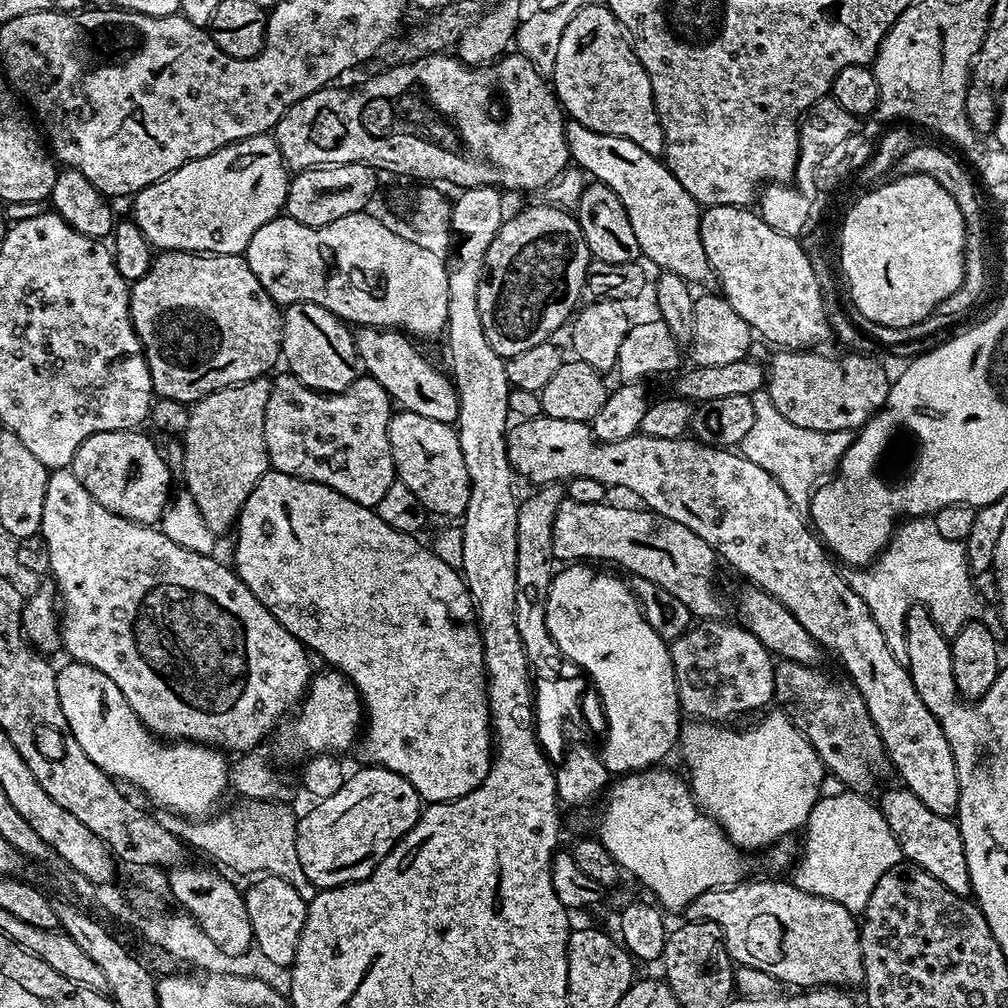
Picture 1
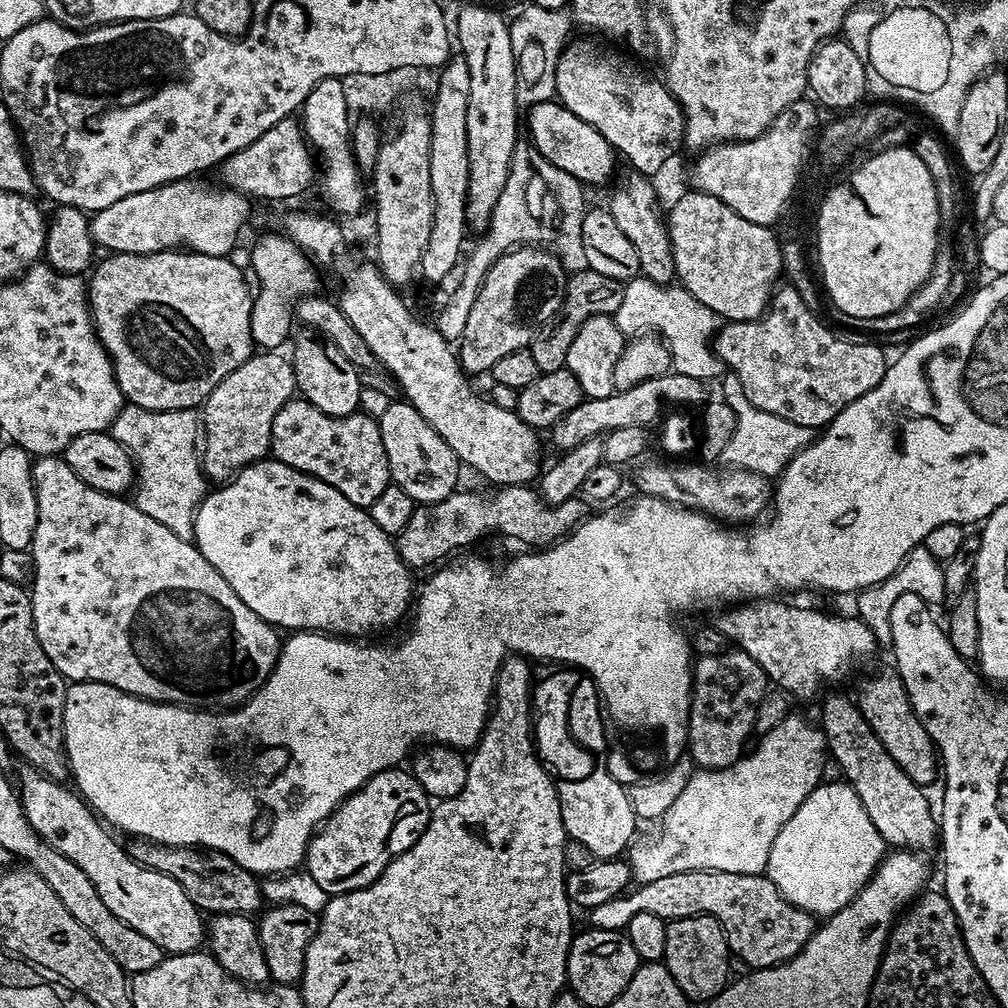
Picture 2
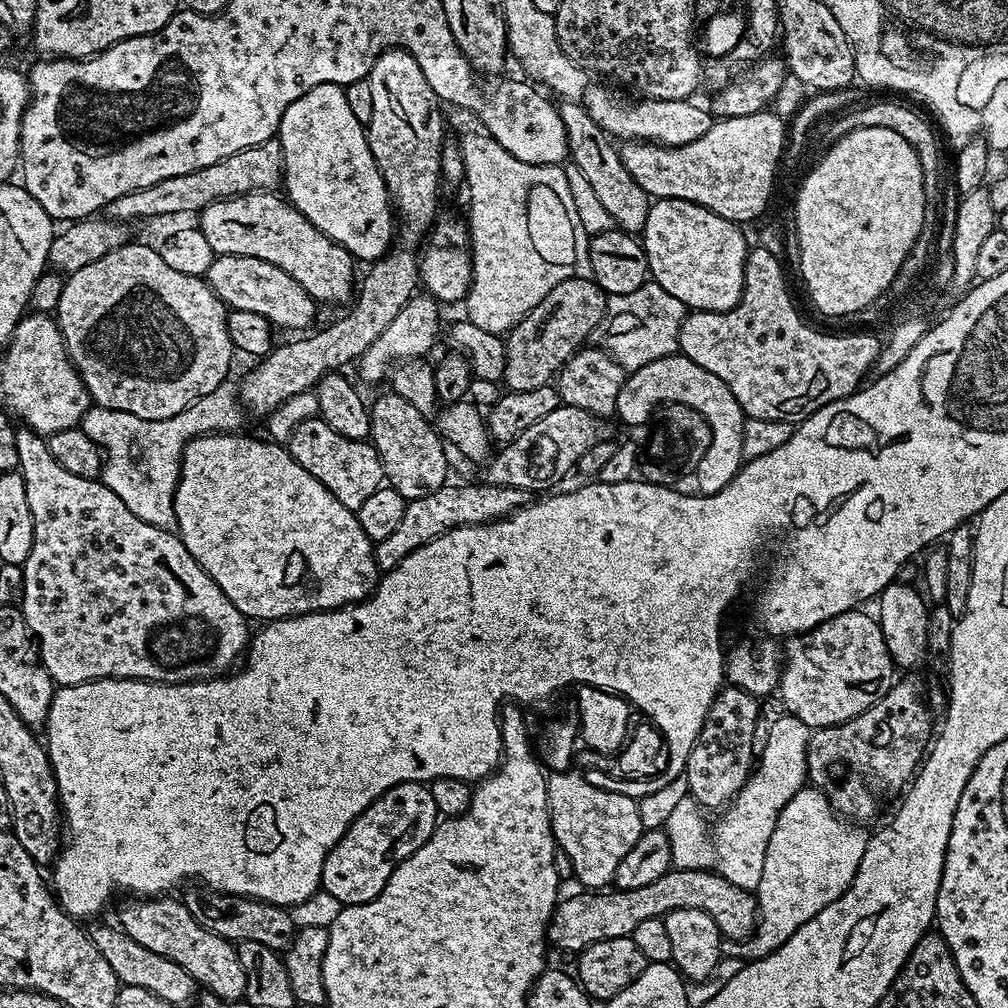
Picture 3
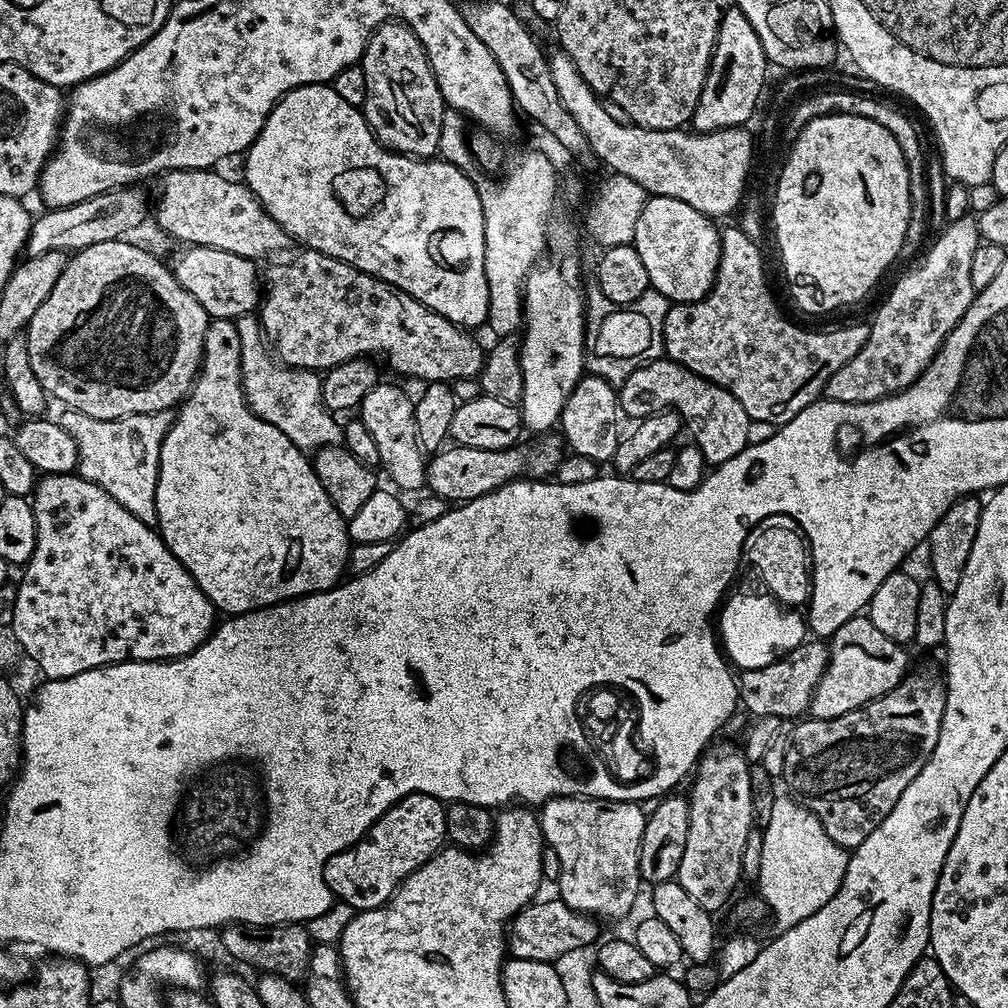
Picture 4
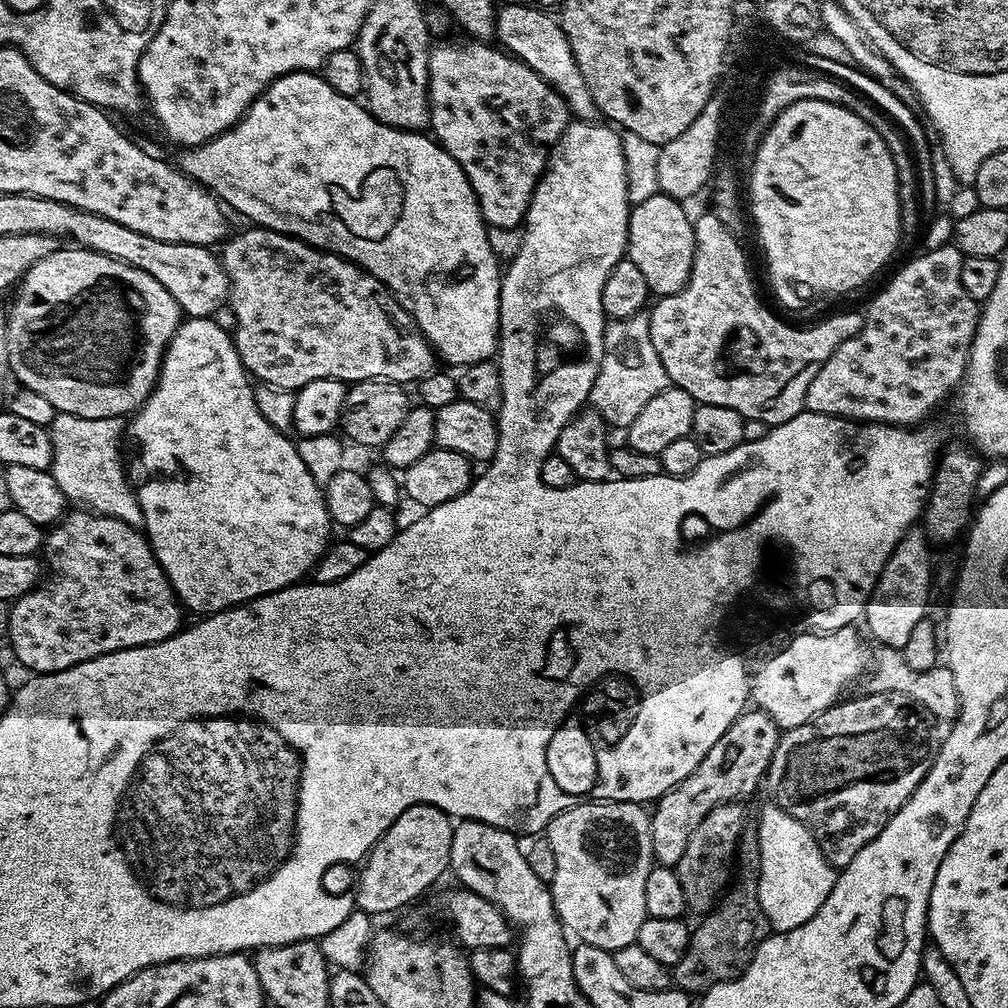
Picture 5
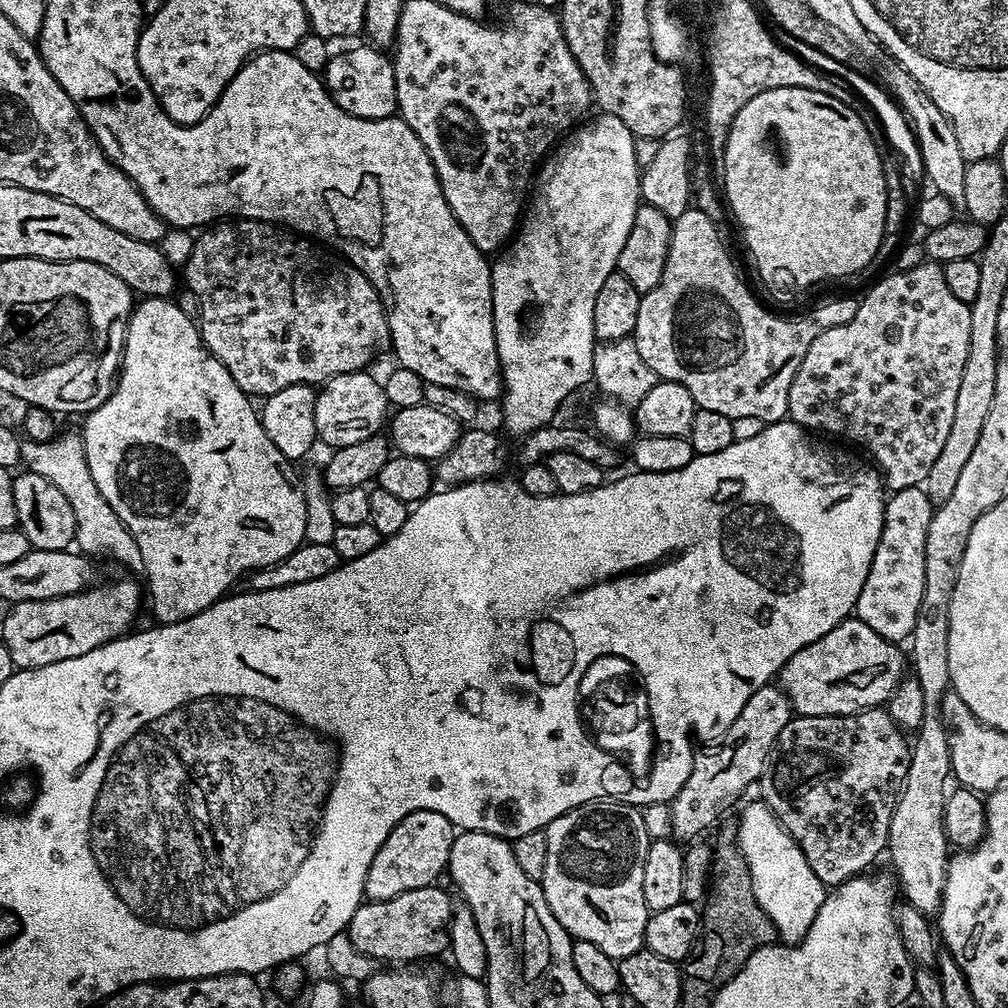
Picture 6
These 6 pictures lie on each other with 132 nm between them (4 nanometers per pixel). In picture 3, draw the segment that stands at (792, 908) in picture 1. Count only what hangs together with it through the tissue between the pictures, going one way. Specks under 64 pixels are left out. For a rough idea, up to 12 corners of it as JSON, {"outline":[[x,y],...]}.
{"outline":[[713,871],[557,903],[548,944],[573,954],[683,908],[751,936],[758,905]]}

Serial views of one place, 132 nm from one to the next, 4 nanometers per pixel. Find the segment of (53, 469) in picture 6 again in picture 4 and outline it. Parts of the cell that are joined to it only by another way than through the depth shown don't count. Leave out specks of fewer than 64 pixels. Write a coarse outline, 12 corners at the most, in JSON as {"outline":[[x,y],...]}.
{"outline":[[171,411],[58,422],[78,474],[156,524]]}

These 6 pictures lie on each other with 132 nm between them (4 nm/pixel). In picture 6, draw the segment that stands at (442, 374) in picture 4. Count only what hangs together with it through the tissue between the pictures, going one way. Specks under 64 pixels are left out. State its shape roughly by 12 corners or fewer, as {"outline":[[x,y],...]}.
{"outline":[[232,218],[186,265],[200,337],[253,397],[365,371],[379,292]]}

